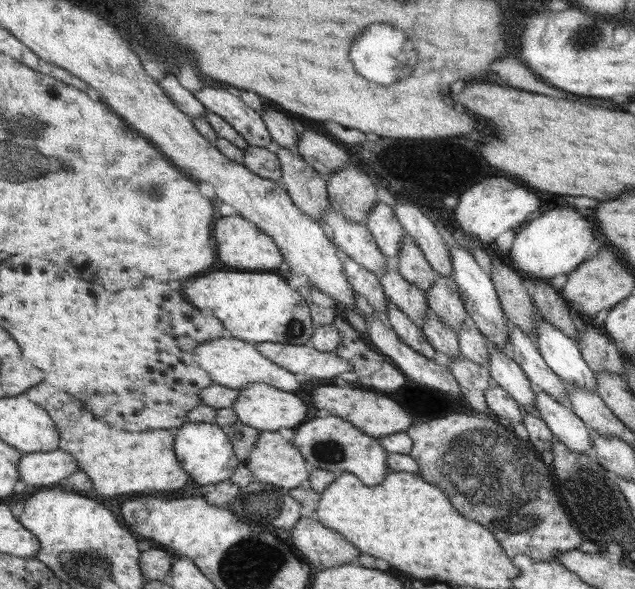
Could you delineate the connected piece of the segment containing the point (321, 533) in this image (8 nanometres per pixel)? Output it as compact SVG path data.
M314 516L299 518L289 531L286 543L297 549L301 557L317 570L351 563L361 554L338 531L325 527Z

